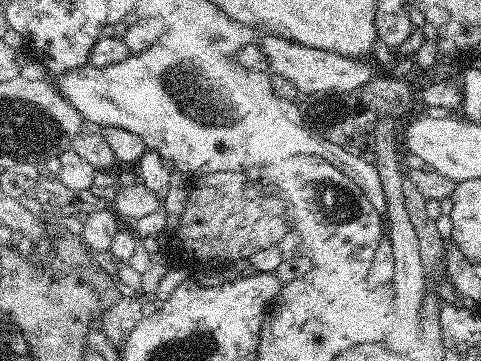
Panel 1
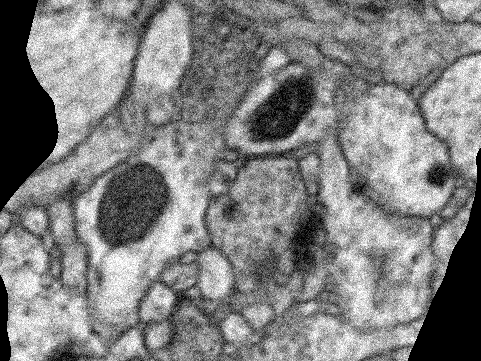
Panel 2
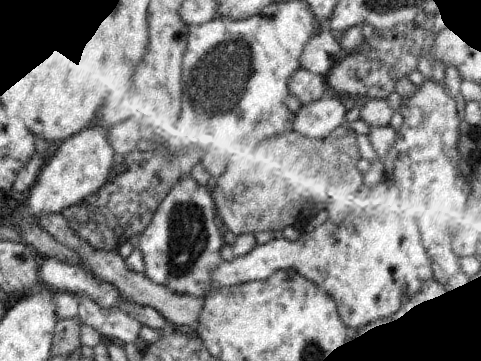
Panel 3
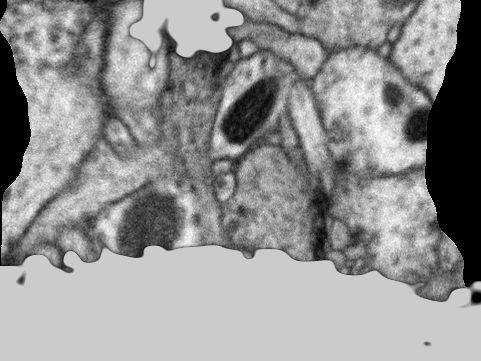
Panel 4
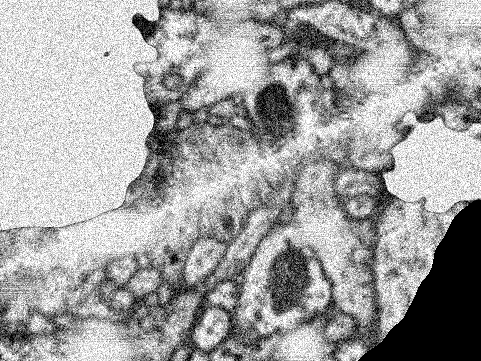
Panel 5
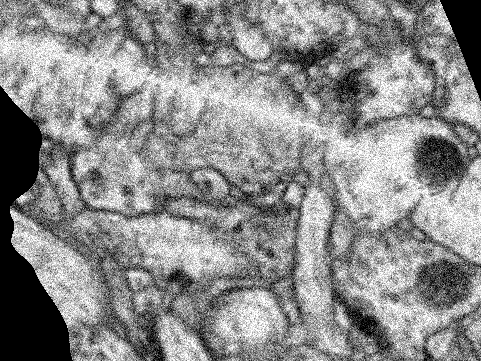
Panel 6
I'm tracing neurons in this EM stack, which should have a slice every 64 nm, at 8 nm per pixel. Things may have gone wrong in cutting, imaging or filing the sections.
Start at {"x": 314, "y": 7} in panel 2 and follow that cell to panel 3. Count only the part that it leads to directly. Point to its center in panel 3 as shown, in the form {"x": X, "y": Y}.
{"x": 111, "y": 325}

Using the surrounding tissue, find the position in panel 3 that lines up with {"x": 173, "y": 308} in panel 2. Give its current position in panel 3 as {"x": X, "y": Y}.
{"x": 333, "y": 67}

